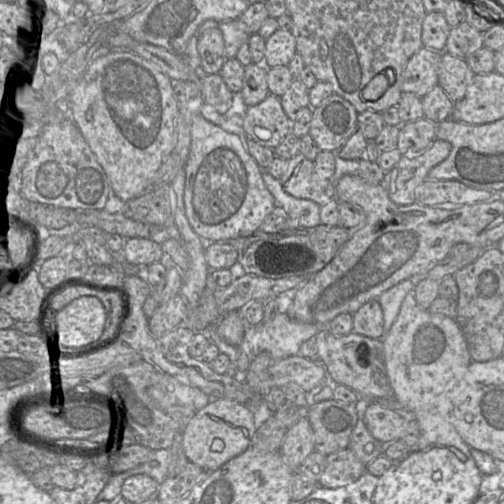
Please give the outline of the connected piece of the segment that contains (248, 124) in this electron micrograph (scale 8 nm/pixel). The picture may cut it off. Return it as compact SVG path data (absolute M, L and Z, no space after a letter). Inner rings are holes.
M269 94L259 104L246 108L245 135L263 147L274 149L292 131L294 121L286 115L279 98Z

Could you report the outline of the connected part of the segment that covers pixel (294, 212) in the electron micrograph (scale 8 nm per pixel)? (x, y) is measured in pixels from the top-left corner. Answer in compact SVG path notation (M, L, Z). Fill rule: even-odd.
M263 170L263 181L275 200L289 217L297 217L300 227L315 227L320 223L320 205L312 200L296 198L286 193L279 179Z

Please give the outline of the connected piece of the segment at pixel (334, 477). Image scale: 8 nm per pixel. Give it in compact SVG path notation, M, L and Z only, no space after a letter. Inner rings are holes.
M349 448L331 453L326 456L326 467L317 484L326 488L347 486L363 475L366 466Z

